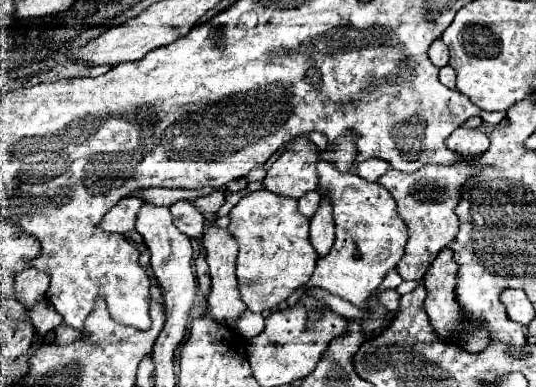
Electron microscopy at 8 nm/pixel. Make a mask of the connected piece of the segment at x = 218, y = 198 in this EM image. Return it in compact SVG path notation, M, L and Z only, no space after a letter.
M219 190L219 192L213 192L213 194L209 194L209 196L197 198L193 204L195 204L201 212L211 212L211 214L215 214L215 212L225 204L225 194Z

